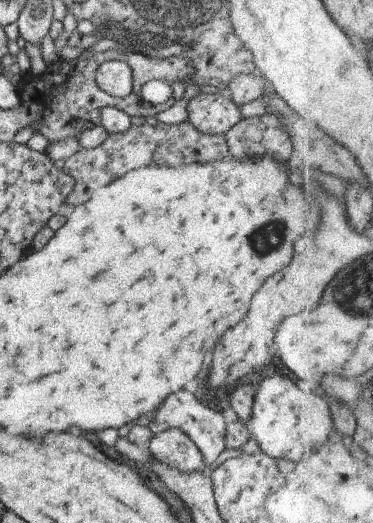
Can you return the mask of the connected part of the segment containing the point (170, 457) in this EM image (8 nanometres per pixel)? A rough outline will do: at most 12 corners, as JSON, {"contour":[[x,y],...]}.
{"contour":[[178,428],[152,435],[155,461],[183,474],[205,471],[199,449]]}

